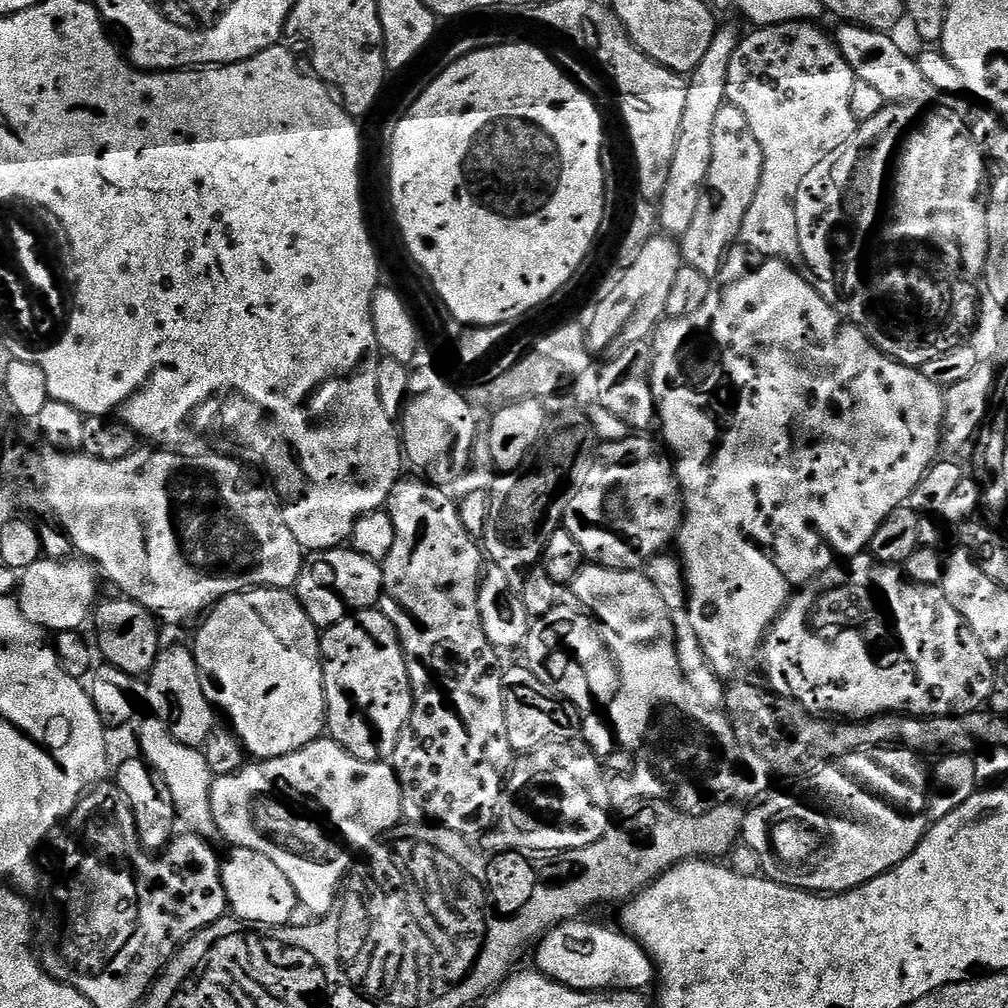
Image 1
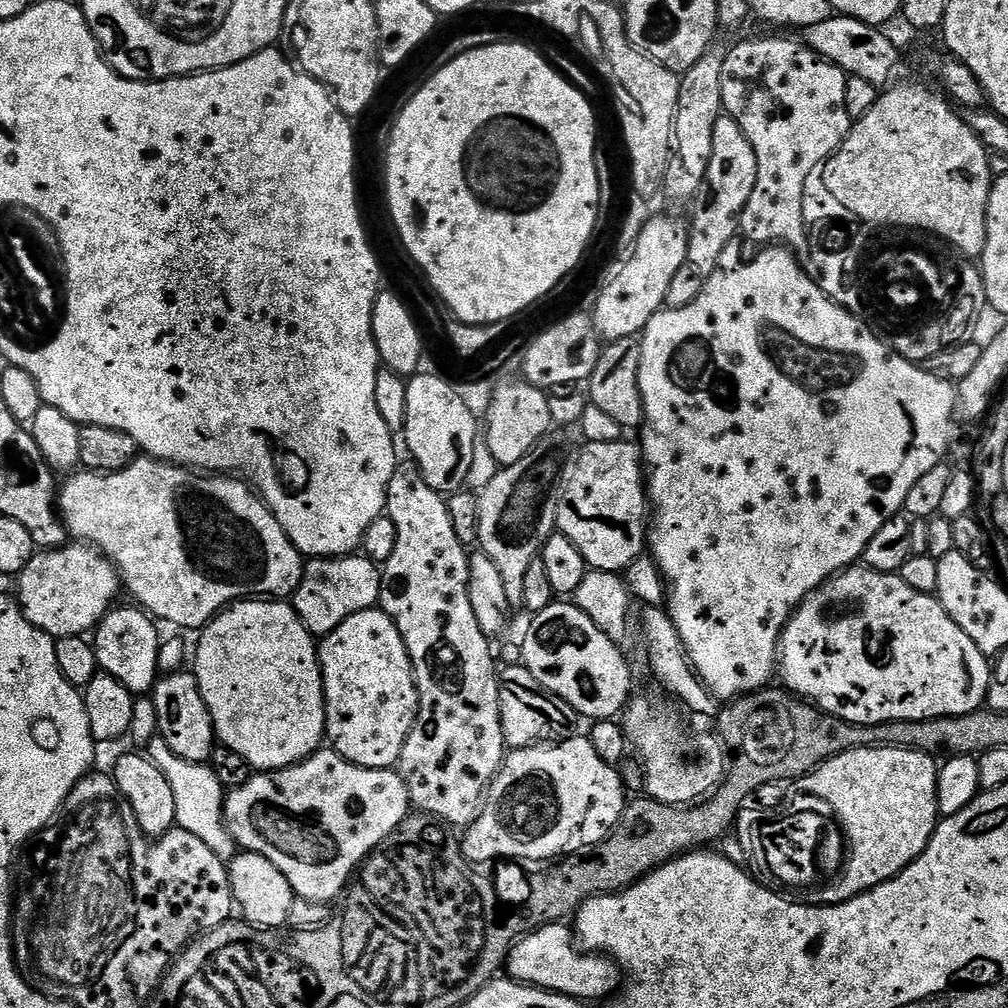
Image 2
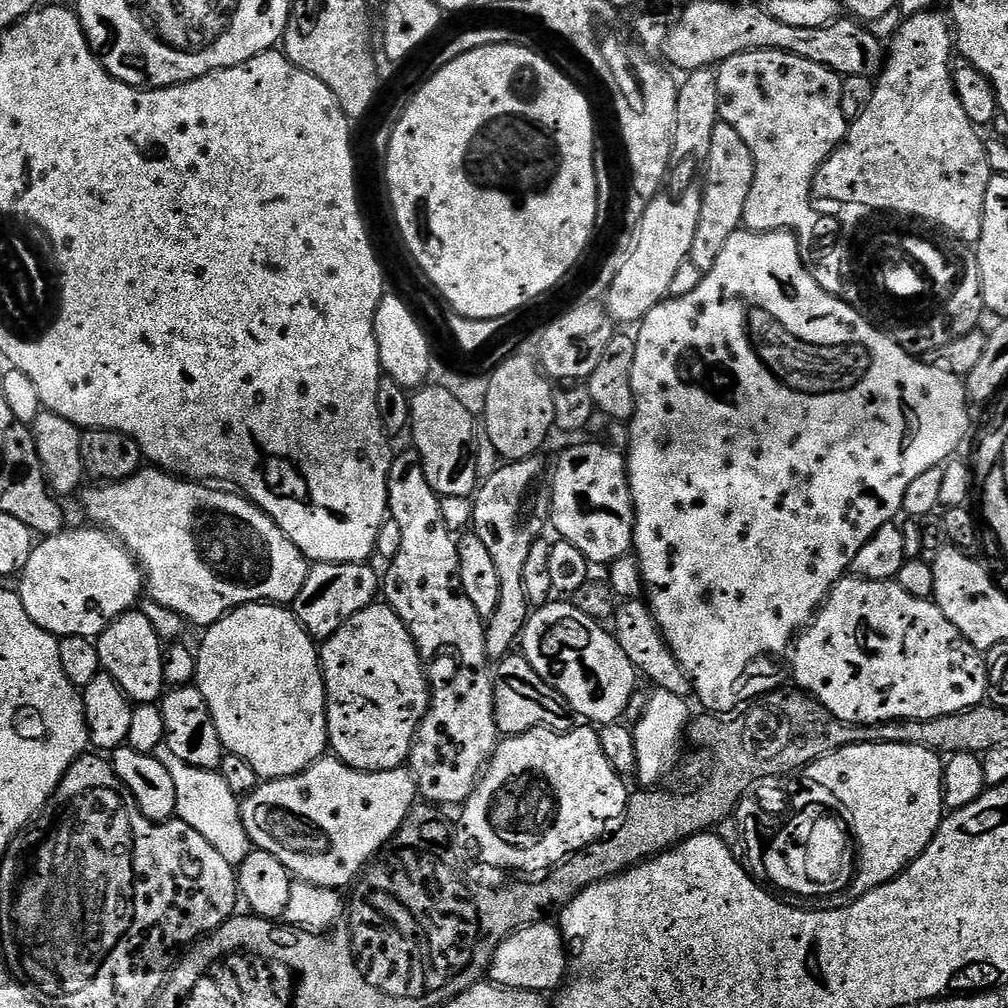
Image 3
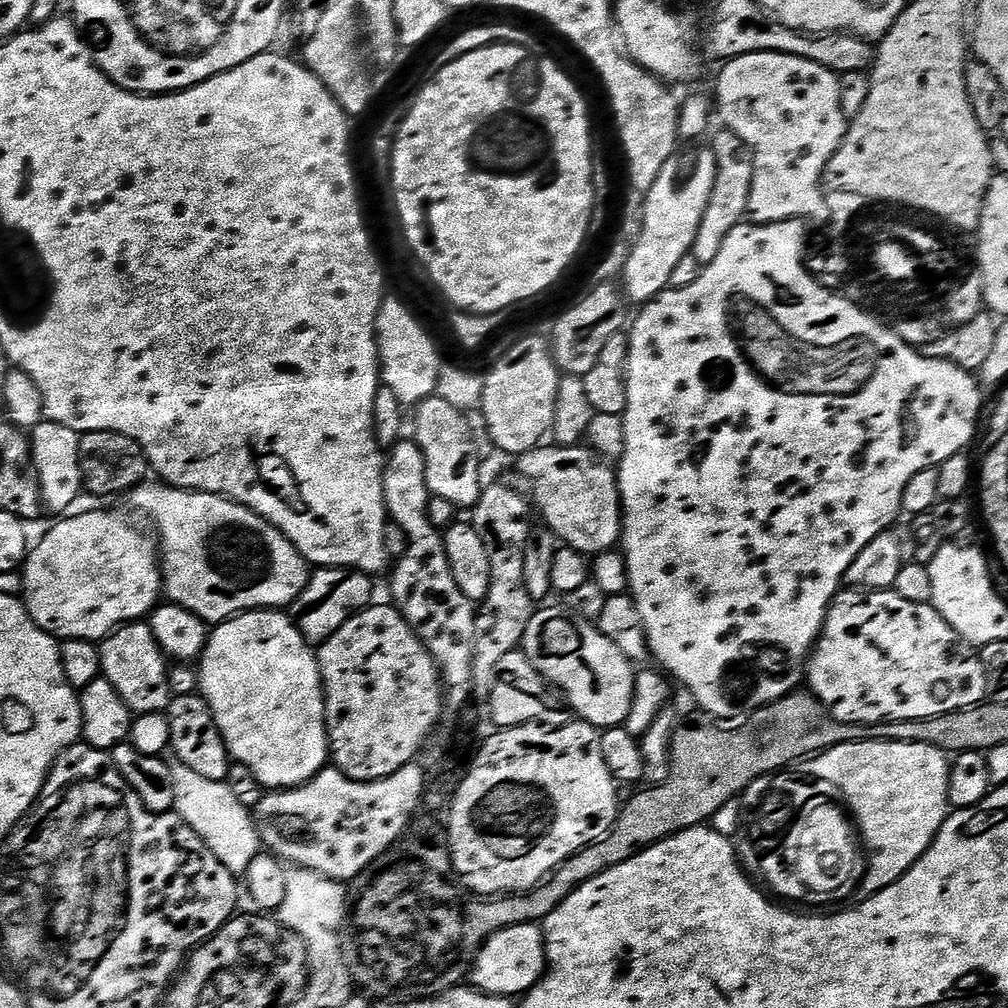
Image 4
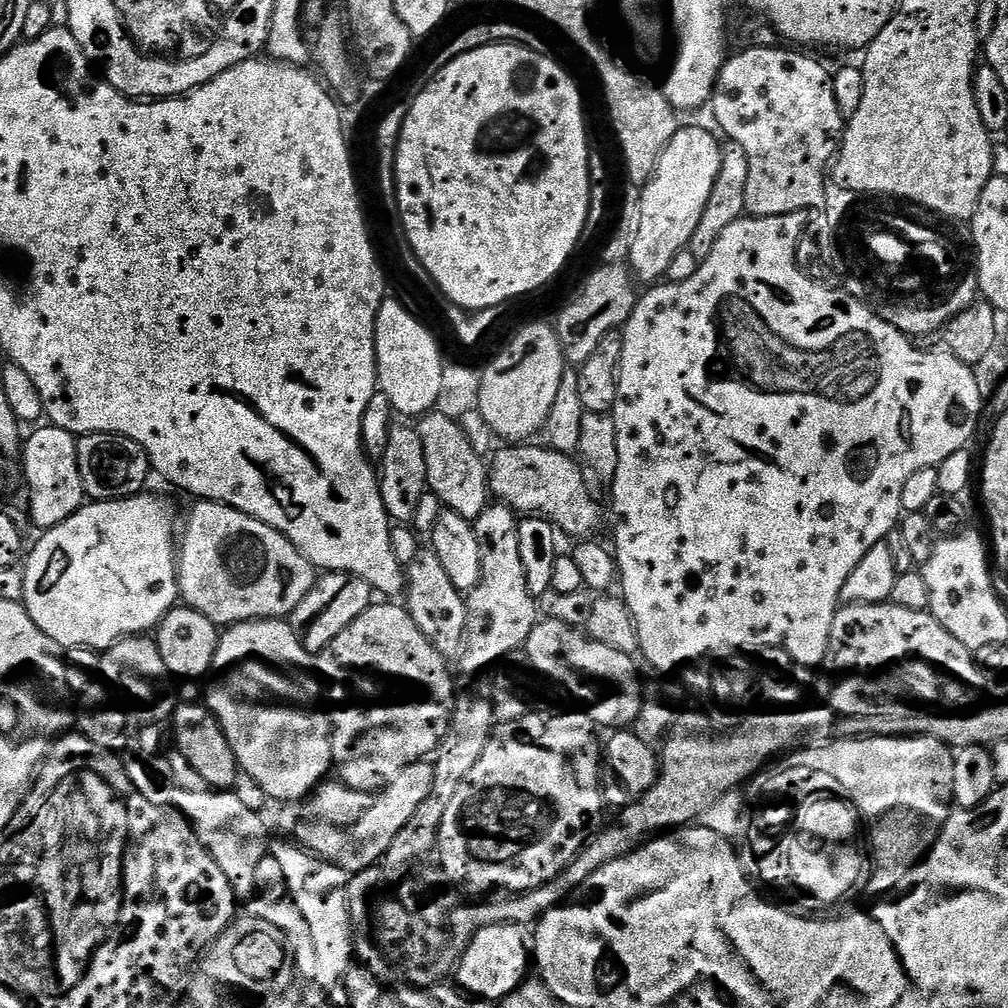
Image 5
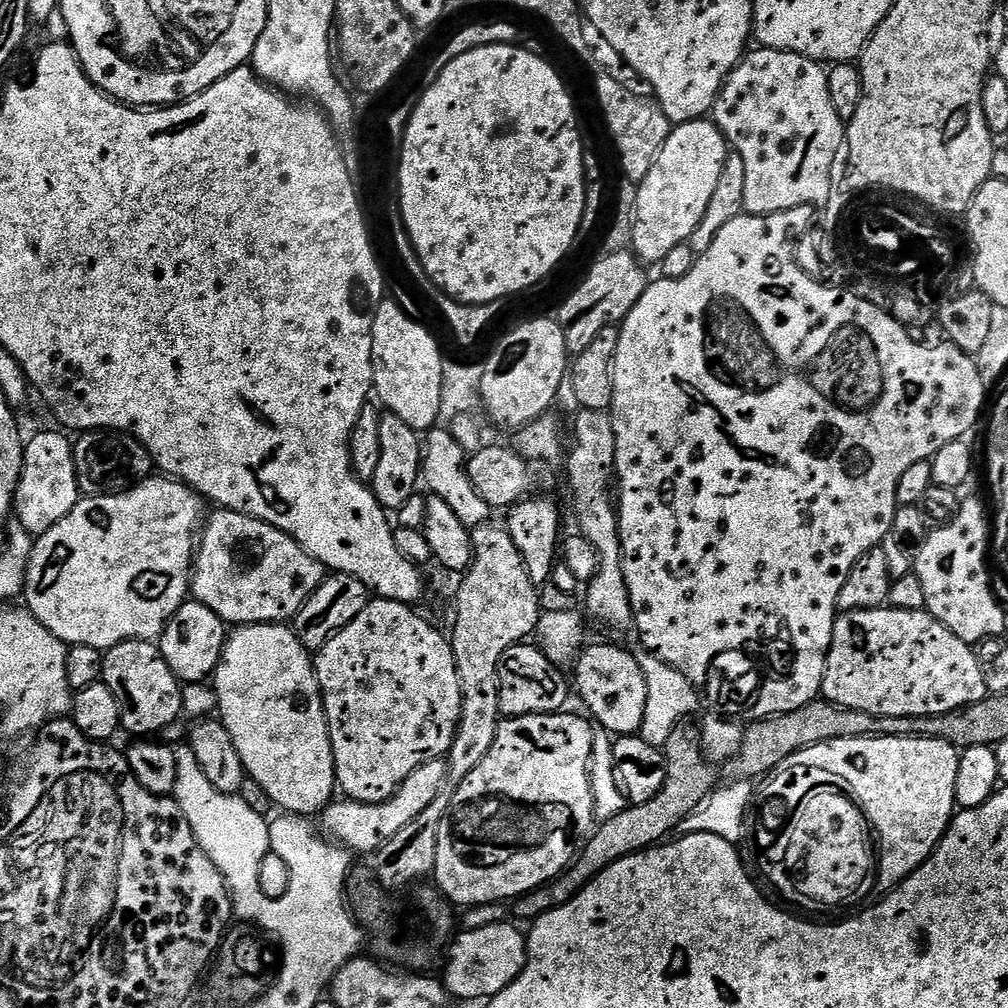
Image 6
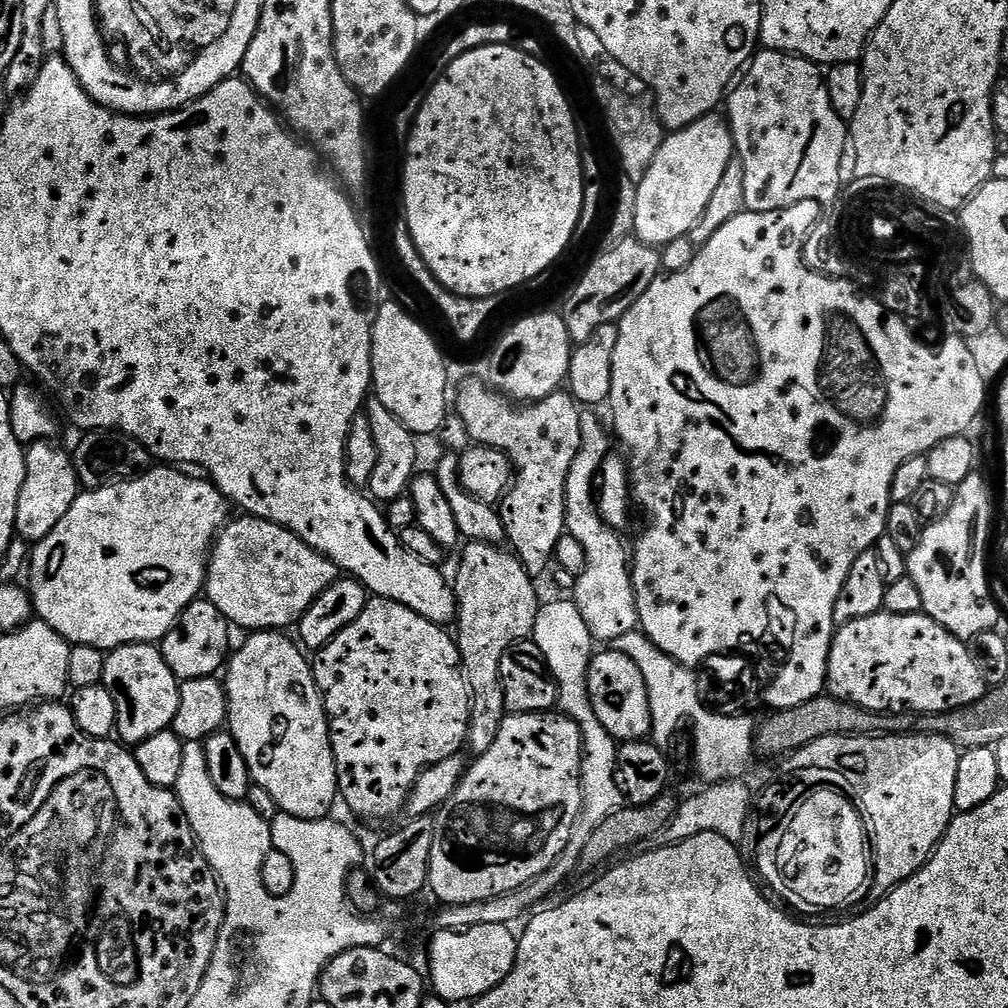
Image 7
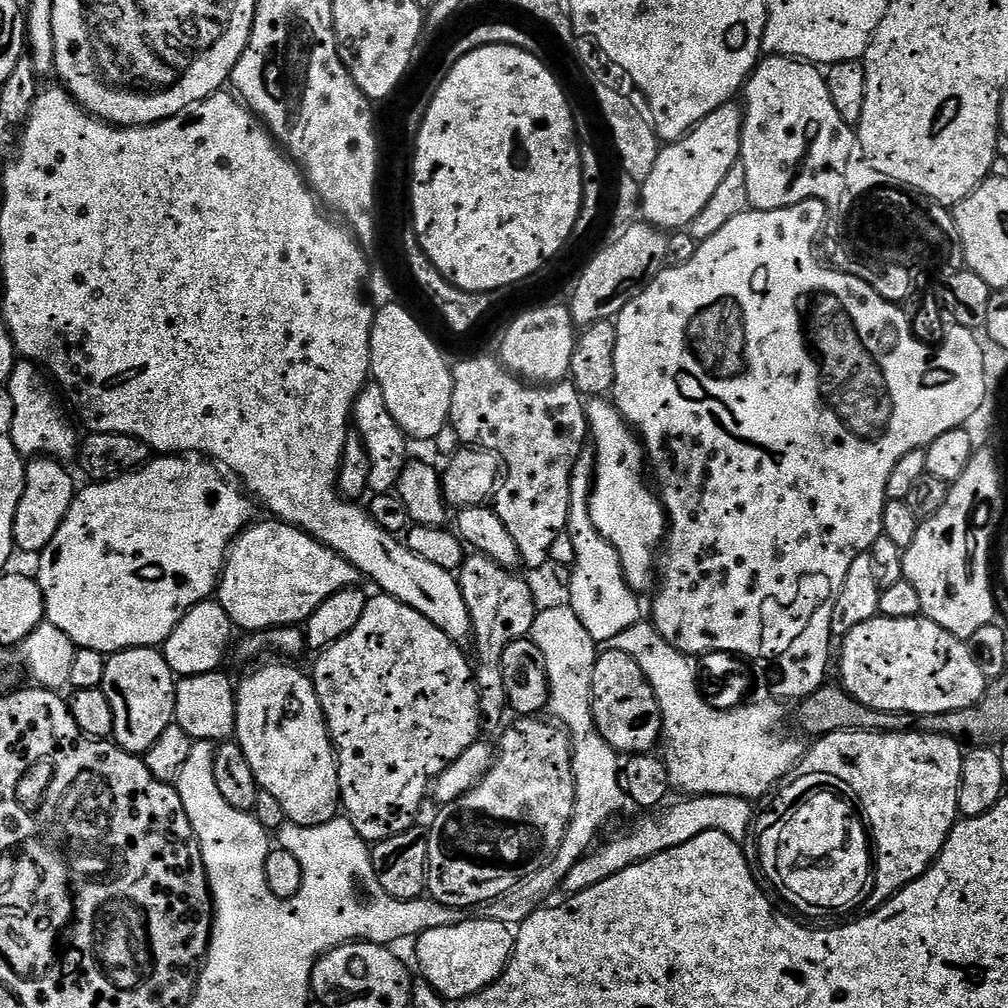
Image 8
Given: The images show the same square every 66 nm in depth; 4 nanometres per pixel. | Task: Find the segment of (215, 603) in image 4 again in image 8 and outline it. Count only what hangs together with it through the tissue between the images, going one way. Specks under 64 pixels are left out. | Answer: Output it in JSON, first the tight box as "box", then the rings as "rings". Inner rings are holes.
{"box":[218,518,361,633],"rings":[[[268,518],[265,524],[253,523],[244,529],[228,549],[224,570],[218,585],[218,601],[237,629],[245,628],[245,633],[266,632],[270,628],[300,626],[307,622],[341,588],[351,588],[361,583],[360,571],[344,556],[339,556],[333,548],[328,548],[301,528]]]}

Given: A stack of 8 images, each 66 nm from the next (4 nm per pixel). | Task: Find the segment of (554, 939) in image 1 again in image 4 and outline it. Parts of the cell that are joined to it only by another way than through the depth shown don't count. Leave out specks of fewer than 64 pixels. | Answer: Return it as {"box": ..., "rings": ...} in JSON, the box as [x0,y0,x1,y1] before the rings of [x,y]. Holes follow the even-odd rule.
{"box":[470,923,546,998],"rings":[[[524,923],[503,928],[485,942],[470,973],[470,982],[487,994],[514,998],[536,985],[546,968],[543,929],[537,923]]]}

